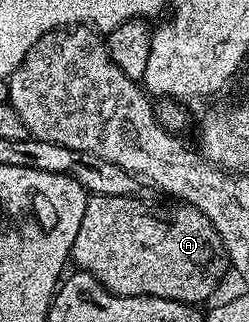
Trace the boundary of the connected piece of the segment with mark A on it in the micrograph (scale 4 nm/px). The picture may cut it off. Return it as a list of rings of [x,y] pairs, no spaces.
[[[93,196],[90,197],[87,208],[83,212],[83,224],[79,224],[79,232],[75,236],[75,244],[73,245],[72,261],[77,261],[76,269],[78,271],[90,274],[98,278],[113,294],[118,294],[120,298],[166,298],[167,300],[175,300],[176,302],[187,302],[190,304],[202,304],[217,290],[217,285],[225,278],[225,273],[230,273],[231,263],[229,257],[225,254],[223,244],[219,240],[219,232],[215,232],[215,228],[211,224],[211,220],[207,220],[207,216],[203,216],[203,212],[199,212],[197,207],[188,204],[177,204],[173,214],[165,206],[148,206],[145,202],[140,202],[140,197],[124,198],[123,196]]]

